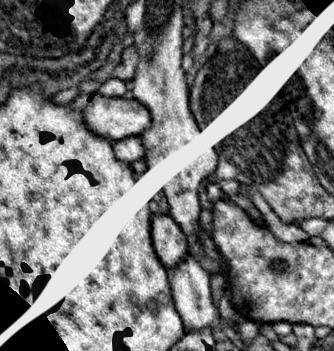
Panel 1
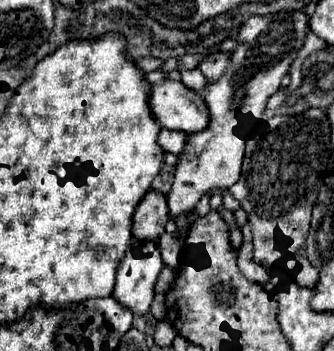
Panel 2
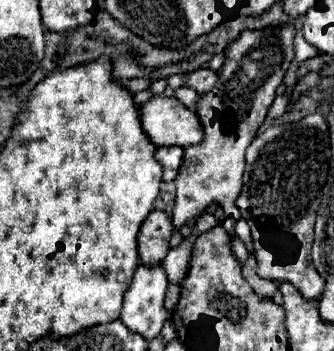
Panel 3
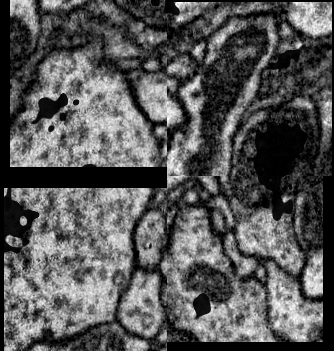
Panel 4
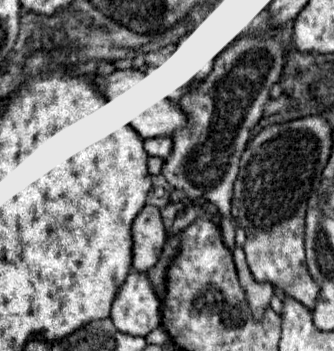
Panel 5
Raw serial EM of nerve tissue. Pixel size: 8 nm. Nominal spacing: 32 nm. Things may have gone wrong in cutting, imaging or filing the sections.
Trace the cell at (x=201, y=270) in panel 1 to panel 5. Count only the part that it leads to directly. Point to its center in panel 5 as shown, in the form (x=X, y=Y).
(x=137, y=312)

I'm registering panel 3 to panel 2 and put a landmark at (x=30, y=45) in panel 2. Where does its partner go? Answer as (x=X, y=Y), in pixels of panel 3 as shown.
(x=23, y=73)

